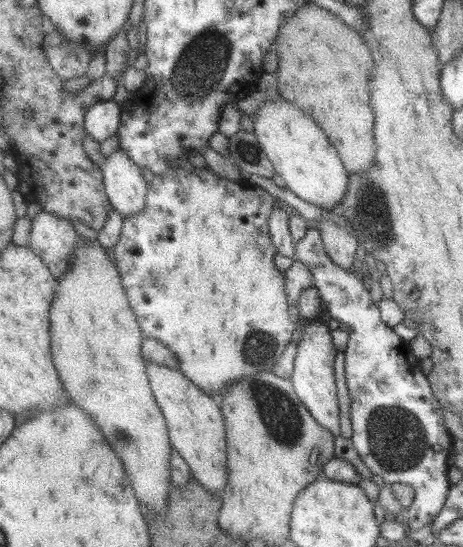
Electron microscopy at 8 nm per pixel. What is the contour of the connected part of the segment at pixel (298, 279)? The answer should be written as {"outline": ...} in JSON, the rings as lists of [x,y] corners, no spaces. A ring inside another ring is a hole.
{"outline":[[[294,258],[292,264],[282,271],[284,273],[284,294],[288,303],[288,314],[291,317],[299,316],[296,301],[302,290],[312,288],[312,273],[308,267]]]}

